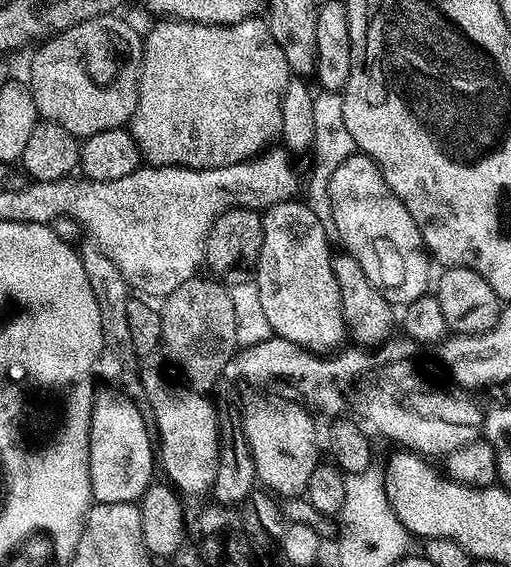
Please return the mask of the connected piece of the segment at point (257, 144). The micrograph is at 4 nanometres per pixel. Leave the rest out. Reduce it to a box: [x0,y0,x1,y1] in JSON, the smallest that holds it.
[129,18,292,168]

